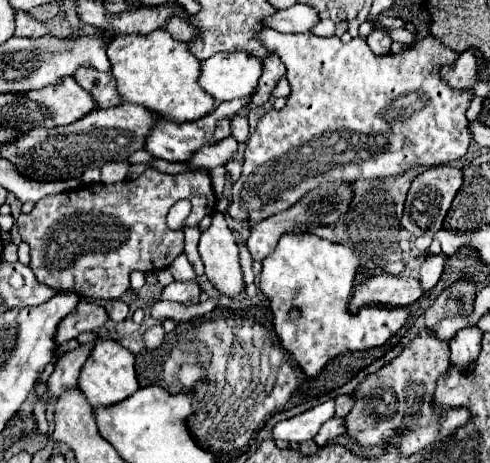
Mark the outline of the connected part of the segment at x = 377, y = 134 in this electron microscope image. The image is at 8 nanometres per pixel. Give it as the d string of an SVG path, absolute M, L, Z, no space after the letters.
M266 28L264 32L260 32L258 36L262 40L262 44L276 52L280 56L280 60L284 62L288 74L288 82L292 86L292 92L288 96L288 102L282 110L274 110L274 112L266 112L258 126L256 126L256 132L250 136L248 140L248 148L246 148L246 160L244 160L244 168L242 168L242 176L236 180L234 188L232 188L232 204L228 206L228 214L232 218L248 218L248 220L254 220L254 222L262 222L266 220L268 216L274 216L278 212L284 212L288 208L292 208L292 204L296 204L300 200L300 196L308 194L312 188L320 186L322 182L356 182L356 180L368 180L368 178L384 178L384 176L398 176L414 166L438 166L438 164L448 164L448 162L454 162L454 160L460 160L466 150L468 150L468 144L470 144L470 130L468 130L468 120L464 116L466 108L468 108L468 102L472 100L472 92L464 92L464 90L454 90L450 88L442 78L440 78L440 68L444 64L452 64L458 54L450 48L446 48L440 40L436 40L434 36L428 36L428 38L422 38L422 40L416 40L414 44L406 46L404 52L400 54L388 54L388 56L376 56L372 54L372 50L368 48L366 40L364 38L352 38L350 42L342 42L338 36L332 36L332 38L320 38L320 36L314 36L314 34L280 34L276 30L270 30Z

